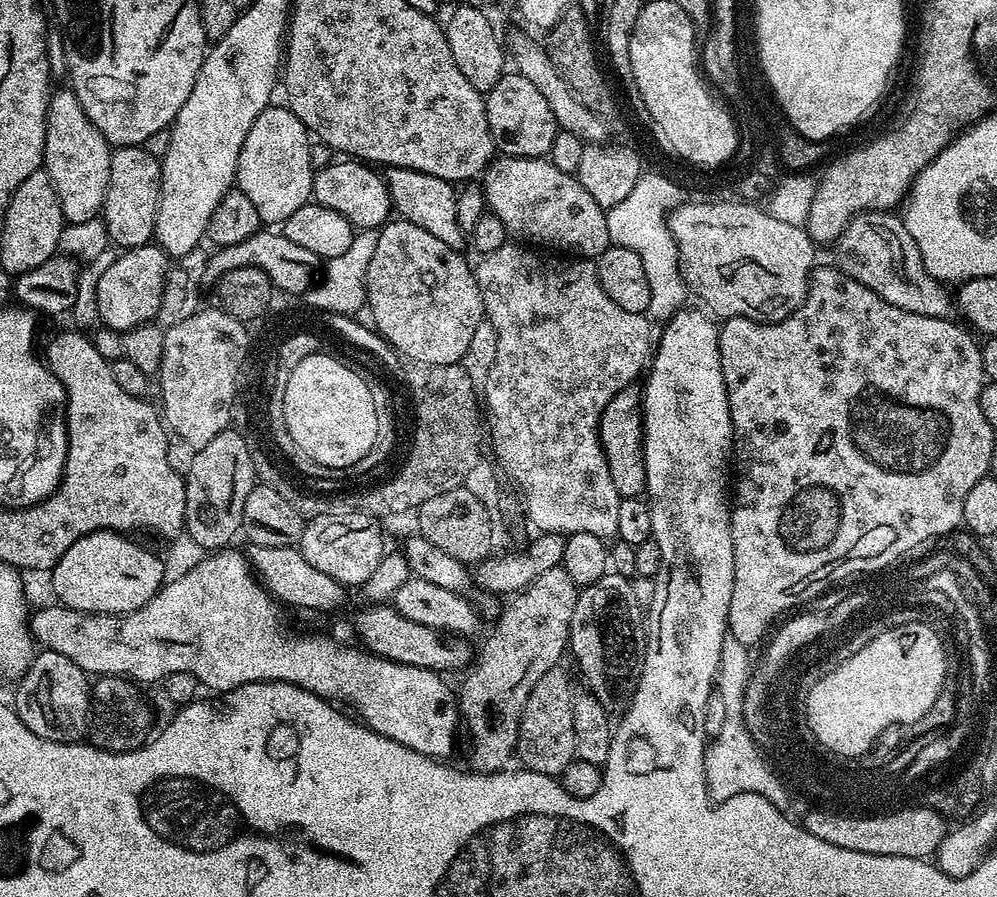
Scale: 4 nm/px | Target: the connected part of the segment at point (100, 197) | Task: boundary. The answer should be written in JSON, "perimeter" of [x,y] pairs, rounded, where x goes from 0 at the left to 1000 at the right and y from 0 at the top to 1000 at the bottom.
{"perimeter":[[[71,97],[53,101],[48,109],[48,139],[44,151],[43,191],[48,193],[54,212],[58,216],[58,225],[62,230],[62,239],[68,250],[84,249],[95,245],[101,240],[110,198],[110,176],[113,166],[105,152],[90,136],[90,132],[82,123],[78,109],[72,104]]]}

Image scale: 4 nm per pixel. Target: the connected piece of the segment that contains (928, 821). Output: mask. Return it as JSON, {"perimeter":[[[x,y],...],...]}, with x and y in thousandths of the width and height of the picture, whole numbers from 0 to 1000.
{"perimeter":[[[916,900],[881,907],[876,914],[867,914],[866,918],[862,918],[860,914],[837,912],[830,909],[814,909],[813,913],[810,913],[809,926],[816,930],[816,934],[824,934],[824,939],[832,939],[837,943],[848,945],[849,948],[868,950],[878,954],[908,954],[909,957],[926,959],[938,955],[941,943],[949,931],[947,919],[949,919],[948,911],[944,910],[938,901]]]}

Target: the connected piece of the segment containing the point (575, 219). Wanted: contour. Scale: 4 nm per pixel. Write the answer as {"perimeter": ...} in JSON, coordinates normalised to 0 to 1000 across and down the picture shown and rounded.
{"perimeter":[[[503,173],[494,177],[484,193],[483,208],[488,231],[496,241],[504,243],[504,252],[508,252],[508,256],[519,269],[529,270],[534,274],[543,272],[546,275],[543,278],[573,283],[578,288],[597,288],[612,275],[608,233],[600,230],[596,221],[592,221],[588,207],[584,207],[575,193],[560,190],[560,185],[556,185],[553,177],[529,178],[523,174]]]}

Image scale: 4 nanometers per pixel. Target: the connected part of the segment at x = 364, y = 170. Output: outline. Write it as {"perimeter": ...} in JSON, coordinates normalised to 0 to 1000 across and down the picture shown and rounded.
{"perimeter":[[[356,176],[338,177],[314,195],[313,223],[331,234],[339,234],[339,239],[343,239],[353,249],[354,255],[380,256],[390,249],[395,233],[389,202],[382,193],[380,196],[377,192],[380,191],[368,181],[362,181]]]}

